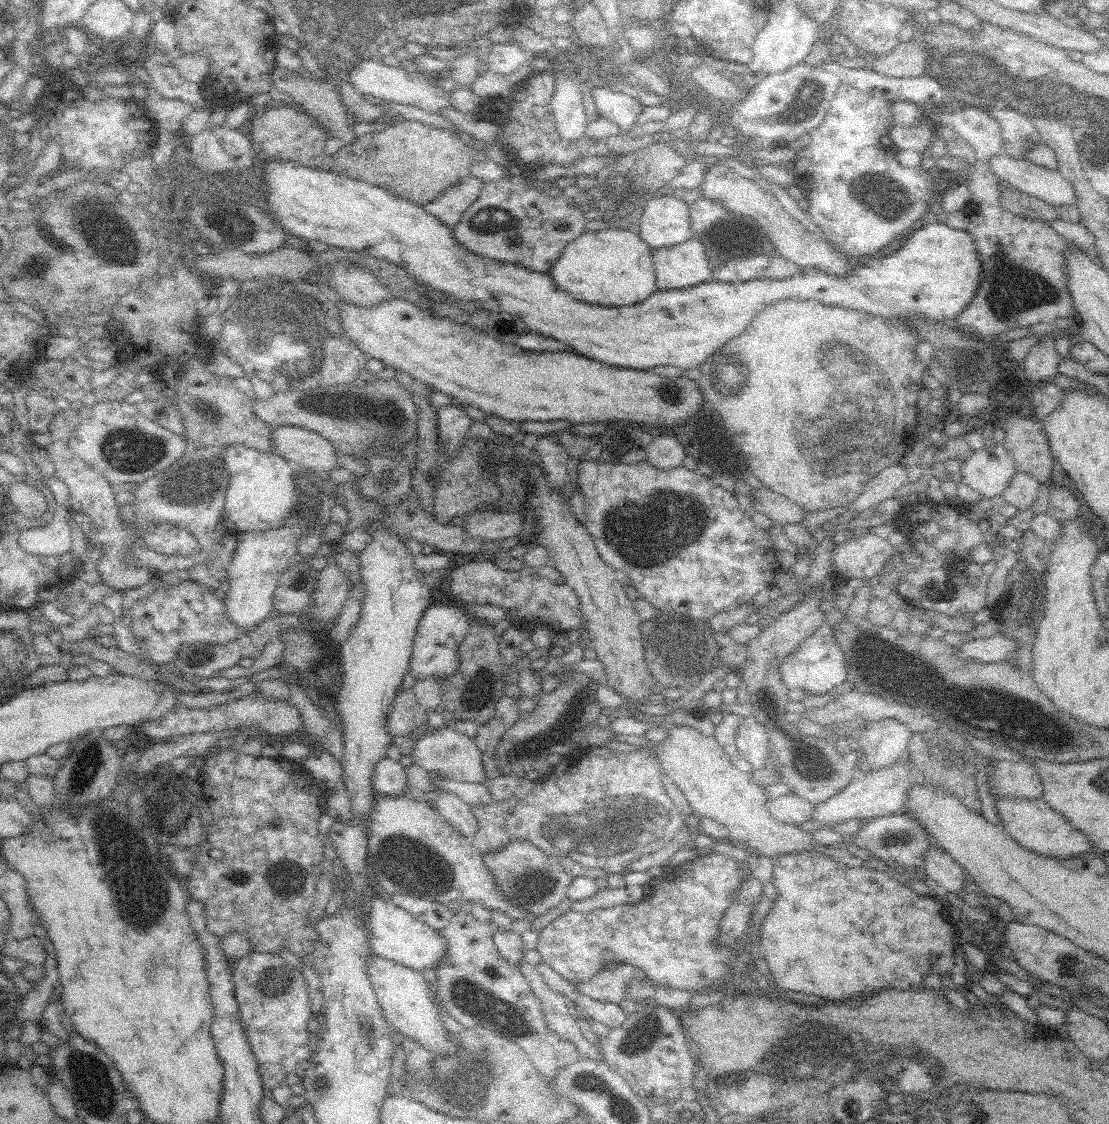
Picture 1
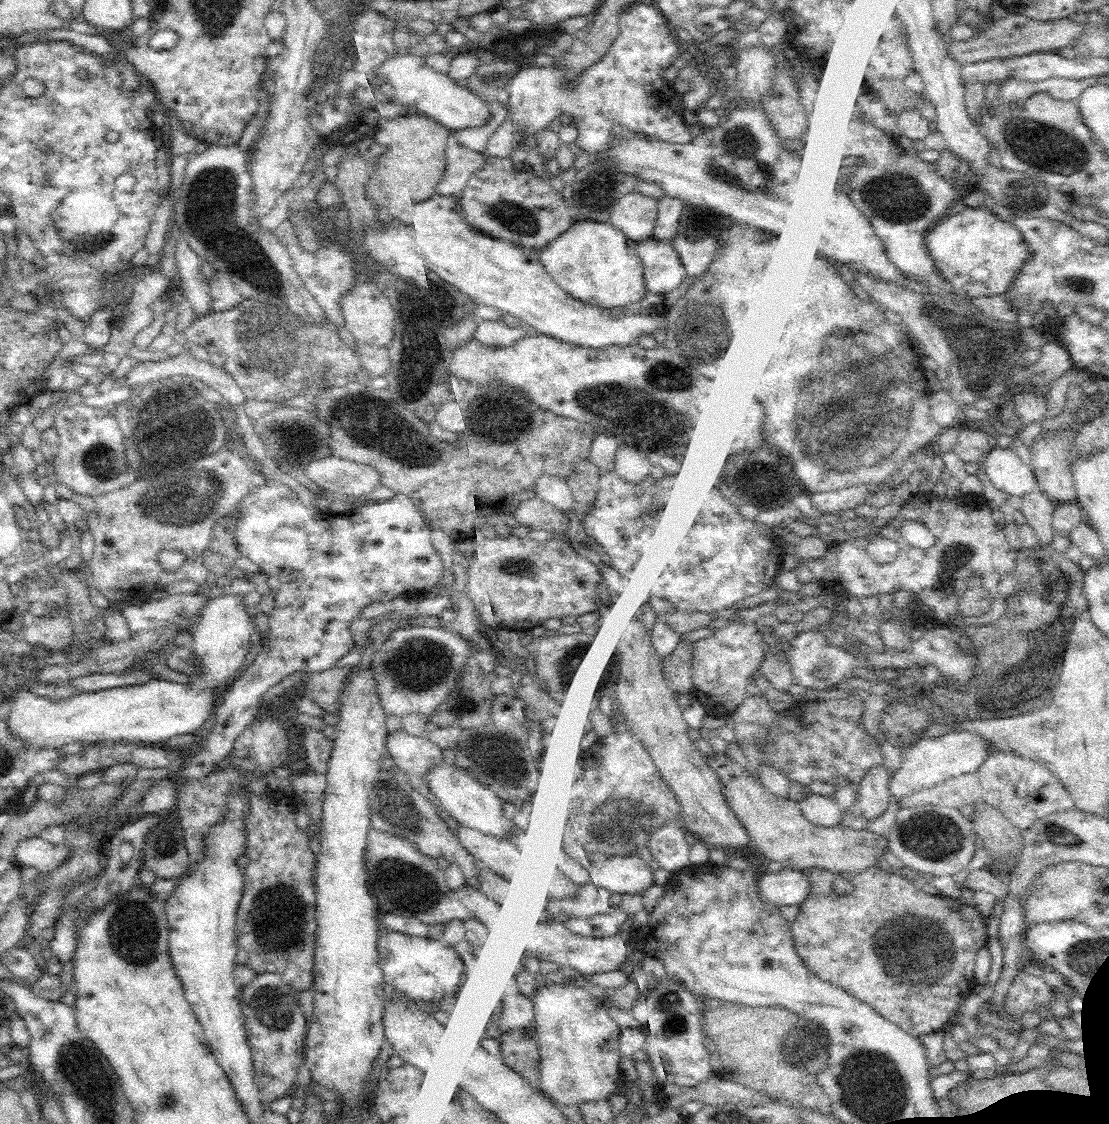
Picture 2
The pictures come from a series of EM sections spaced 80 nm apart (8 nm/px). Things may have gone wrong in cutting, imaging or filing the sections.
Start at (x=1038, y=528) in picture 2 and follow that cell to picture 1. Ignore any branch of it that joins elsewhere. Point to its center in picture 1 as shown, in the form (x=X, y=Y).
(x=1023, y=491)

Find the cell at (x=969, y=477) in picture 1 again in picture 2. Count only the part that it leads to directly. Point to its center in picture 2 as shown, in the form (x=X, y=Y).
(x=1006, y=471)

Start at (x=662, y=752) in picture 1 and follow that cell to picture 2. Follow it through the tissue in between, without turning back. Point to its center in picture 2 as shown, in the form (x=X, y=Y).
(x=782, y=835)

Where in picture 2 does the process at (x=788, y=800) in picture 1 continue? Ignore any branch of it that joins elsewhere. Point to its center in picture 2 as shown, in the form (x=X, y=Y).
(x=822, y=811)

